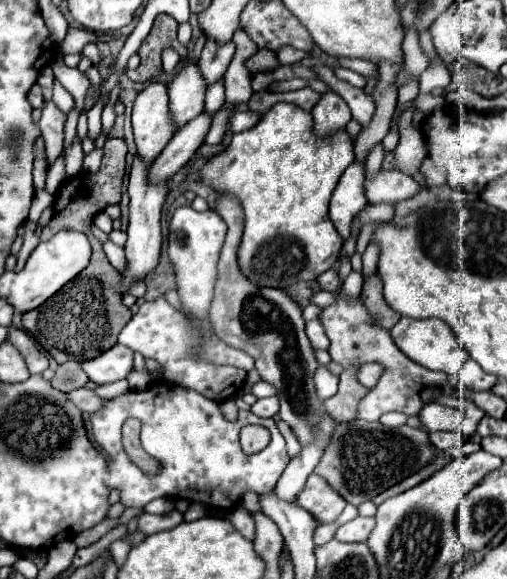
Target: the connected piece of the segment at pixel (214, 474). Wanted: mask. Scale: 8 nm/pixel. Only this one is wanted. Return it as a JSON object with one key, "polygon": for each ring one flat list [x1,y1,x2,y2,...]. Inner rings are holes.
{"polygon":[[156,380,144,392,126,392,118,398,106,402,98,414,90,416,92,434,96,444,108,456,108,486,120,490,120,502,126,508,144,508,154,498,186,498,190,502,202,502,210,508,234,508,246,490,256,494,268,494,278,478,282,476,286,462,284,438,278,432,272,418,260,418,252,412,240,410,236,422,224,420,218,414,218,404,204,398,196,390,186,390,182,386,172,386,166,380],[132,416,142,422,142,448,156,460,160,460,162,470,156,476,146,476,136,464,126,456,120,430,124,420],[246,424,260,424,270,430,270,444,252,456,246,456,238,442,238,432]]}

